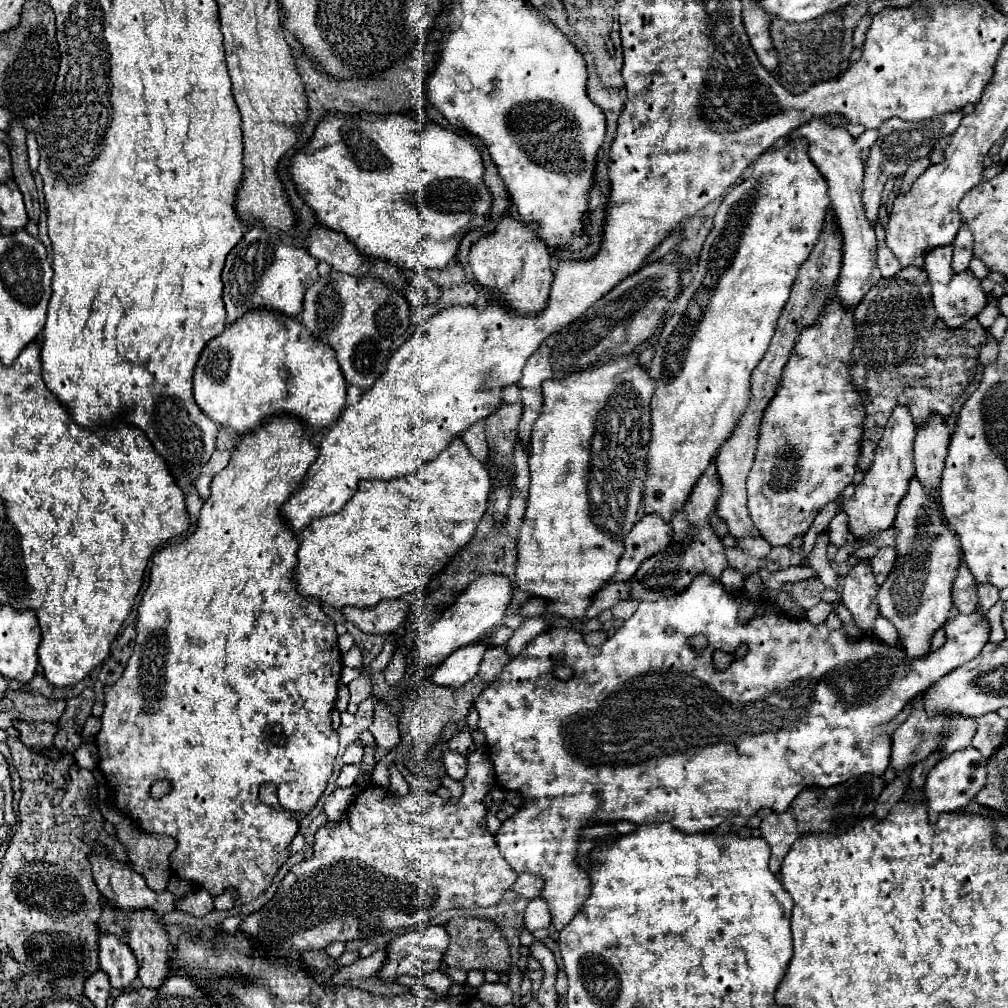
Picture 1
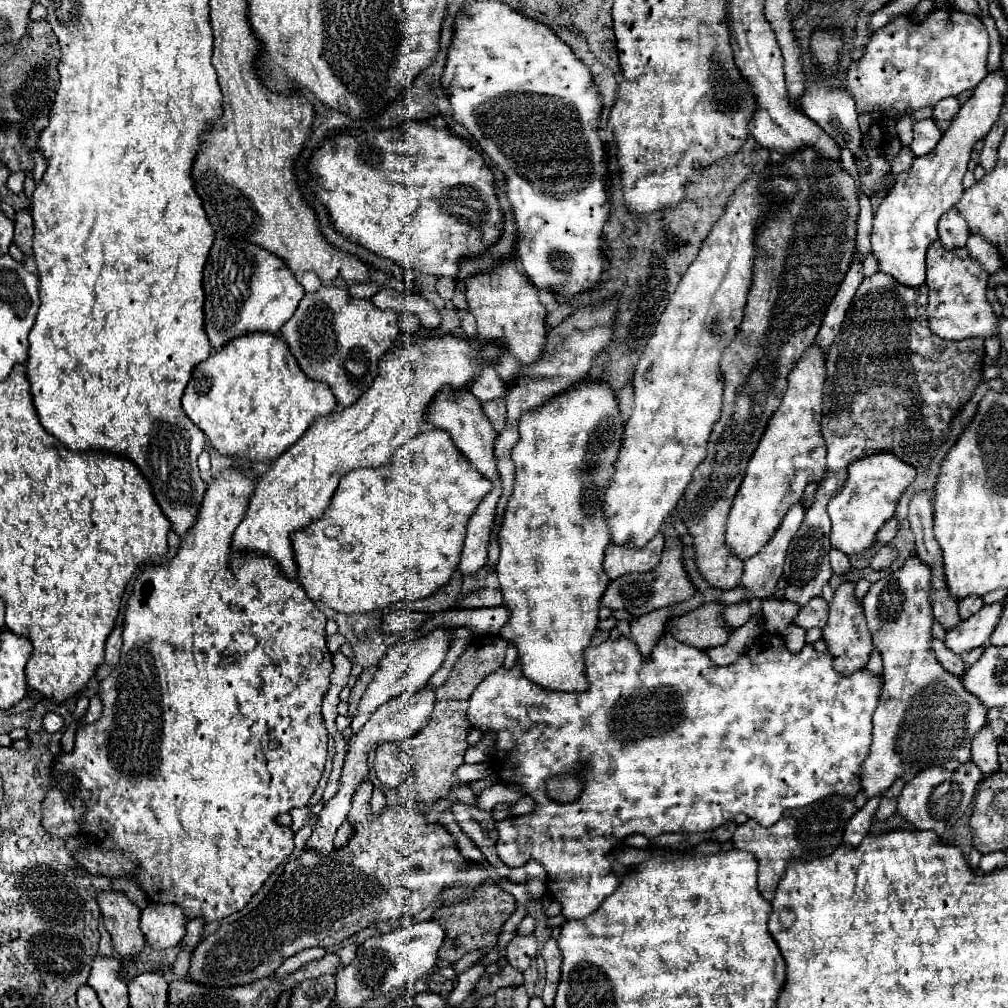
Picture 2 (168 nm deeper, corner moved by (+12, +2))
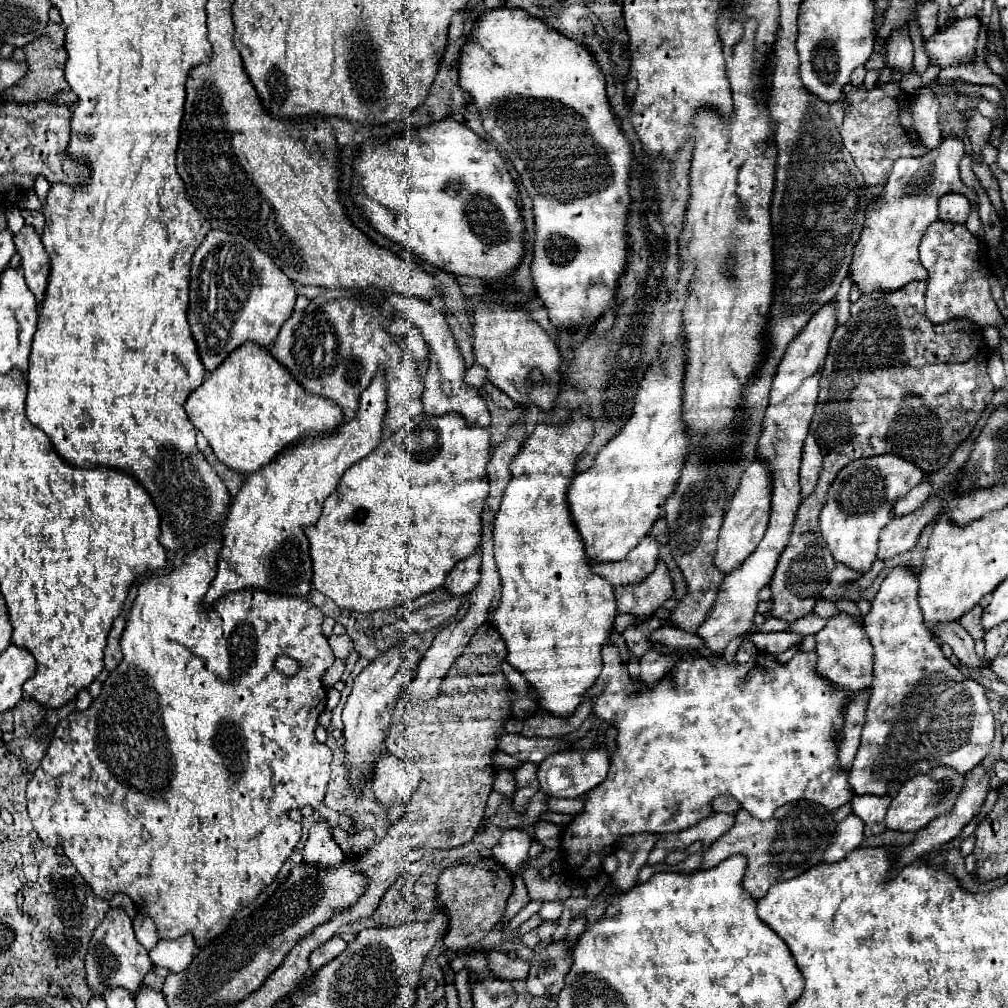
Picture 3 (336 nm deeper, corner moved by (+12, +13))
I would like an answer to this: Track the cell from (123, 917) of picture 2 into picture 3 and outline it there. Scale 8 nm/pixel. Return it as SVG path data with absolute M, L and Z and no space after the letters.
M122 909L108 911L106 919L96 927L84 965L86 965L86 983L94 997L104 997L106 991L116 987L122 987L134 995L140 989L144 975L153 966L148 951L134 937L132 921Z

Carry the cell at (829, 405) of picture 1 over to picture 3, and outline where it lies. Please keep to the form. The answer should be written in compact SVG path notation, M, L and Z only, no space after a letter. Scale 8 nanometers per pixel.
M764 461L750 463L740 479L740 485L738 485L734 497L730 499L730 505L728 505L728 511L724 515L724 523L720 529L714 565L718 567L718 571L722 575L730 575L736 567L740 567L740 563L744 563L744 559L748 559L748 555L758 547L760 539L764 537L768 519L770 519L770 491L772 491L772 487L770 487L768 465Z

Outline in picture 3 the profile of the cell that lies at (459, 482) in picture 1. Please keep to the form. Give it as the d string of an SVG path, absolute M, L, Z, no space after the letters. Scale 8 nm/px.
M446 413L446 415L420 415L416 421L410 425L402 427L400 431L384 437L376 451L354 463L340 479L338 489L324 501L324 511L318 519L316 525L306 527L306 537L310 541L310 557L314 563L314 577L312 585L326 597L330 597L338 607L358 611L358 613L370 613L370 611L380 611L380 609L392 609L392 607L402 607L404 603L416 601L418 597L432 593L434 589L440 589L444 585L446 575L450 569L462 561L468 559L470 555L476 553L480 547L480 529L482 529L482 519L480 513L484 509L484 499L488 497L488 475L486 475L486 465L490 461L490 449L492 449L492 439L488 429L478 427L476 423L466 423L458 413Z

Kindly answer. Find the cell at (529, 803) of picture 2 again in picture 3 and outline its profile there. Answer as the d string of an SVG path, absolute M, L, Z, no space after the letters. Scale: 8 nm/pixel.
M580 795L580 797L574 797L574 799L550 799L548 805L550 805L552 811L568 813L568 815L578 815L584 809L584 797L586 795Z

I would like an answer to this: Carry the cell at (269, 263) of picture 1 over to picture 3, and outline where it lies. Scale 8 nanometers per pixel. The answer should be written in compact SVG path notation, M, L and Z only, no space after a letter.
M212 229L198 245L190 263L190 303L186 309L188 323L192 329L192 337L196 339L198 355L206 371L214 371L234 349L242 343L252 341L260 347L270 347L284 321L292 315L296 303L296 287L294 283L274 265L274 261L262 253L252 241L242 235L232 235L226 231Z

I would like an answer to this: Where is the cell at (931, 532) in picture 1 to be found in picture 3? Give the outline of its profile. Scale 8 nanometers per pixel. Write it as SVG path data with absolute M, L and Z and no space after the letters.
M894 569L872 601L870 613L864 617L864 631L874 647L874 683L872 697L866 709L862 741L848 773L848 783L854 795L890 795L894 797L904 781L912 775L936 769L936 765L954 771L972 771L988 753L994 741L994 715L984 687L970 677L964 677L948 659L944 659L938 641L926 629L920 607L916 603L918 573L912 569Z

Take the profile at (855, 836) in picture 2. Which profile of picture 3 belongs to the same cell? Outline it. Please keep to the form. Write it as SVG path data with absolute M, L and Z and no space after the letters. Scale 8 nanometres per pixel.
M848 815L844 821L840 821L830 849L824 851L822 863L836 863L836 861L844 859L852 849L860 847L862 837L864 837L862 831L864 831L864 823L856 815Z

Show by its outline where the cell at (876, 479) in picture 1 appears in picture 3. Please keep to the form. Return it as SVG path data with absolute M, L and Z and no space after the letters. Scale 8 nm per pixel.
M896 455L856 459L846 465L828 491L828 501L820 513L820 533L836 563L858 573L870 571L876 561L878 535L894 517L894 503L924 479L924 473Z

